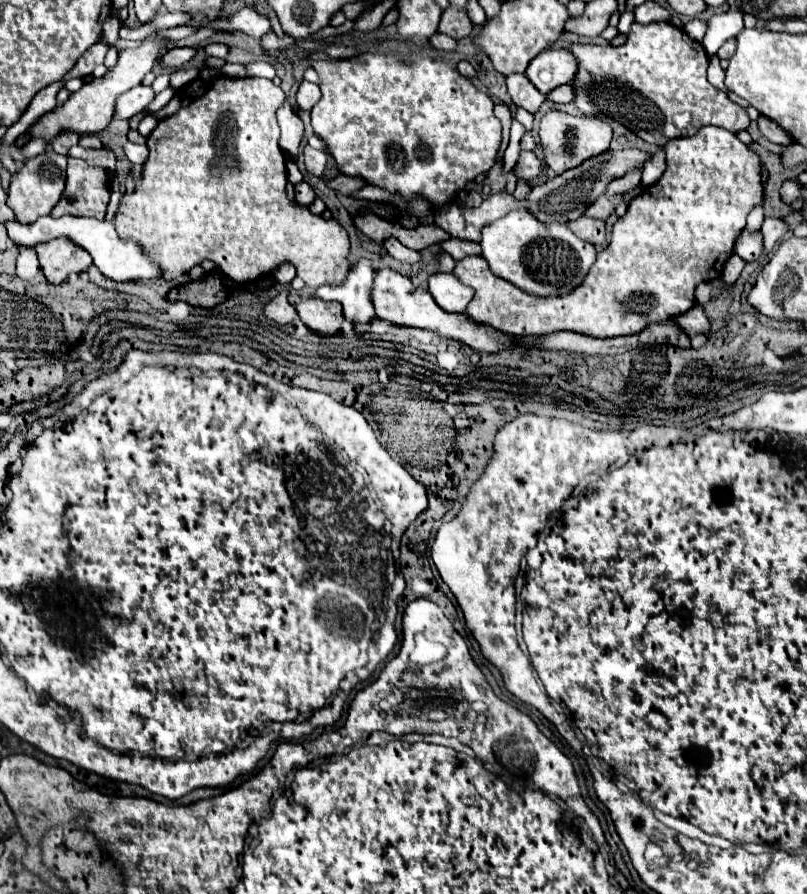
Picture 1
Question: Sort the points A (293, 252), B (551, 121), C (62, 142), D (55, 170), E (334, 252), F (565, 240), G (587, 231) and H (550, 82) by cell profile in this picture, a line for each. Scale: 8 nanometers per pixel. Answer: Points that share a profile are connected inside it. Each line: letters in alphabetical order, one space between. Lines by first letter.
A E
B
C
D
F
G
H

